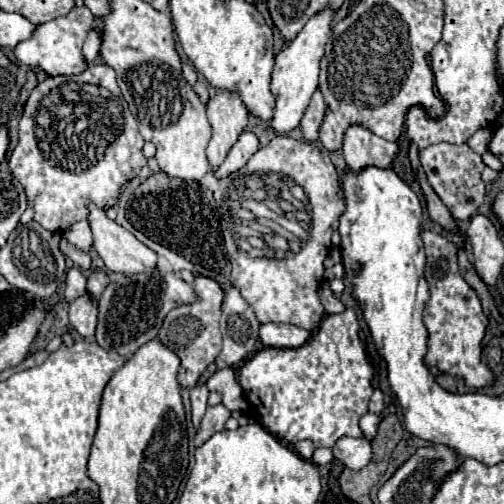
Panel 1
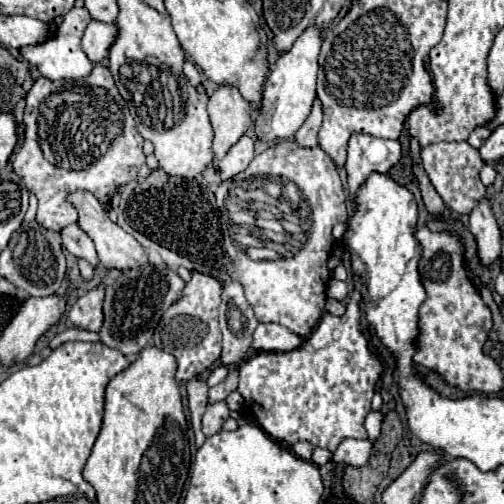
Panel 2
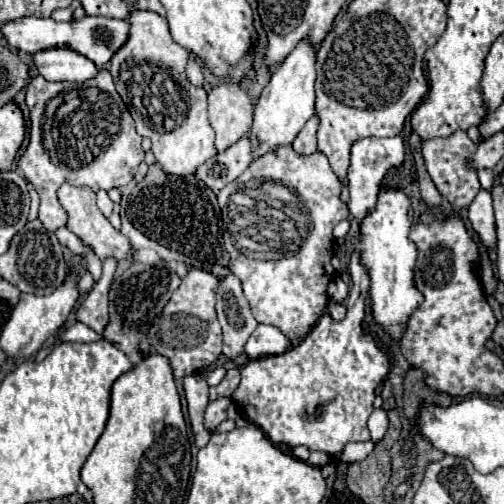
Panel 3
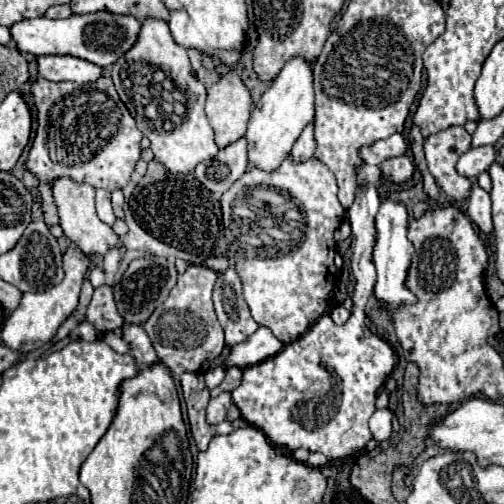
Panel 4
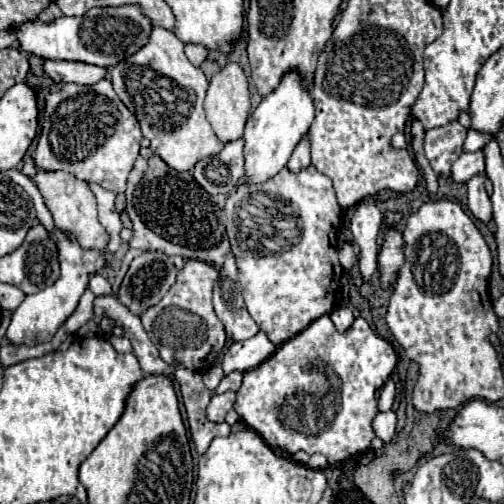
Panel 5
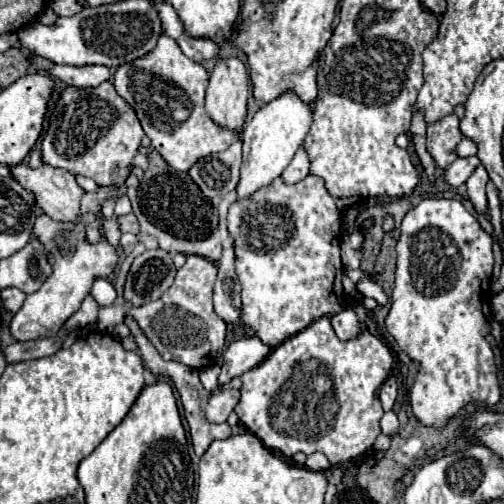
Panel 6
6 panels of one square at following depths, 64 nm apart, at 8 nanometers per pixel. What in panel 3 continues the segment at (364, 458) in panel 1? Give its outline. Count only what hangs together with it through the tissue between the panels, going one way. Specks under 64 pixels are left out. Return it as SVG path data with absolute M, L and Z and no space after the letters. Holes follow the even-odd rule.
M368 440L368 442L350 442L350 444L346 444L346 448L344 448L340 458L344 462L360 462L372 452L372 448L374 448L372 440Z

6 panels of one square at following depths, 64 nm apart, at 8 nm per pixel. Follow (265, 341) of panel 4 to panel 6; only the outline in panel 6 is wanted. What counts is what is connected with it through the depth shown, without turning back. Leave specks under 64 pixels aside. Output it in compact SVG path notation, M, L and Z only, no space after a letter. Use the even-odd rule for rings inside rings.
M258 338L234 340L224 352L224 364L222 364L222 372L218 376L218 386L224 386L232 378L242 376L244 372L252 370L268 354L270 354L270 348L266 344L262 344Z

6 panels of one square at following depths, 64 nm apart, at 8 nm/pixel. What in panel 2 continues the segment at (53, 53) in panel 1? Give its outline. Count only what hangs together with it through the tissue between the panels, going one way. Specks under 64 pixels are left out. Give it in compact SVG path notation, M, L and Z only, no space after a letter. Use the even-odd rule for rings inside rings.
M74 8L64 16L64 22L58 26L58 32L46 40L44 44L38 46L26 46L22 48L22 56L40 70L40 74L48 80L58 80L58 78L66 78L66 80L80 80L84 76L88 76L88 72L92 72L94 64L88 60L88 56L82 52L80 48L80 36L86 28L86 24L90 22L90 14L86 8Z

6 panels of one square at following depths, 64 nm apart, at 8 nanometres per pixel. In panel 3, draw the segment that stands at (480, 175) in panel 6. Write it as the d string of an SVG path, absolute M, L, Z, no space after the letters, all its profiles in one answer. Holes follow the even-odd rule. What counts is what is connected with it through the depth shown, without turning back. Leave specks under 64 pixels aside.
M480 190L472 204L468 206L468 218L472 228L478 232L482 244L490 250L496 246L496 226L494 226L494 212L492 212L492 198L488 190Z

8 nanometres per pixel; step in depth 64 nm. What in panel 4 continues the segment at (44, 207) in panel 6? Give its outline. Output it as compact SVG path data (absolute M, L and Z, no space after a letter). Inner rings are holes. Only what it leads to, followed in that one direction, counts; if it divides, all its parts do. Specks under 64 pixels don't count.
M60 176L60 180L52 180L52 196L54 204L58 208L58 218L60 226L64 230L64 236L76 244L84 254L94 254L94 256L104 256L110 246L120 246L120 238L116 232L100 222L96 216L94 208L94 188L90 184L78 184L74 180L68 180L68 176Z

